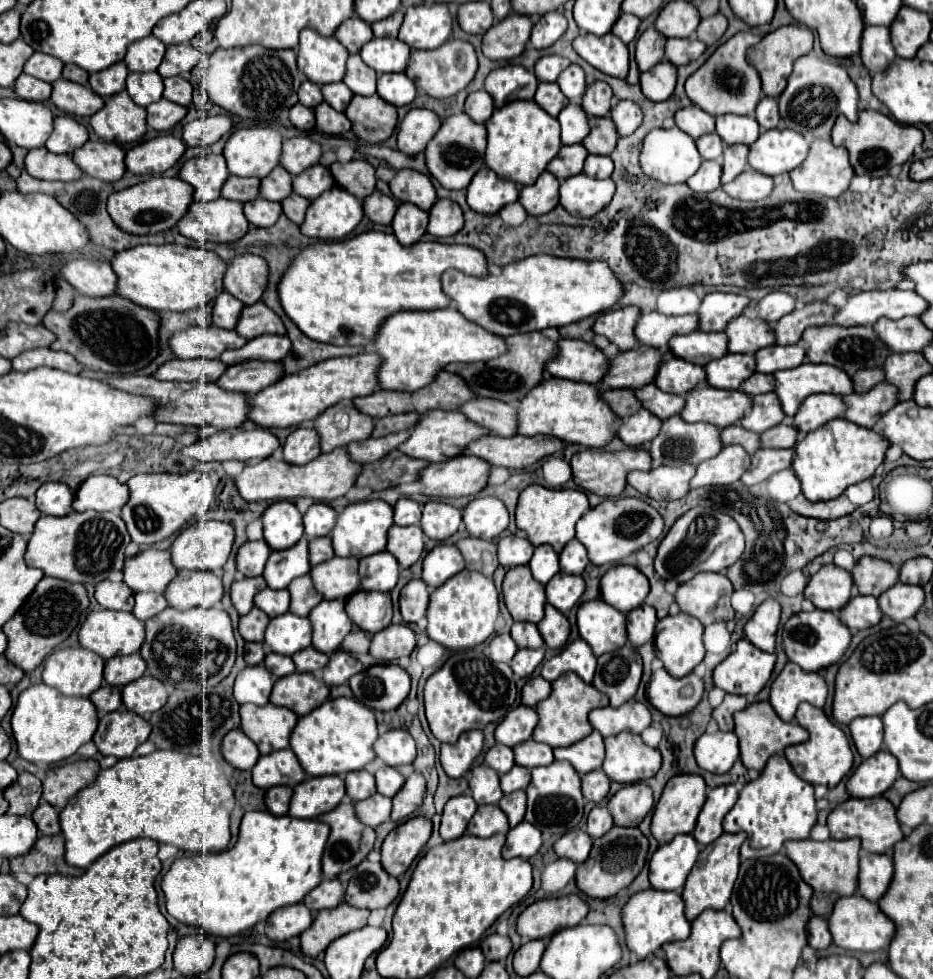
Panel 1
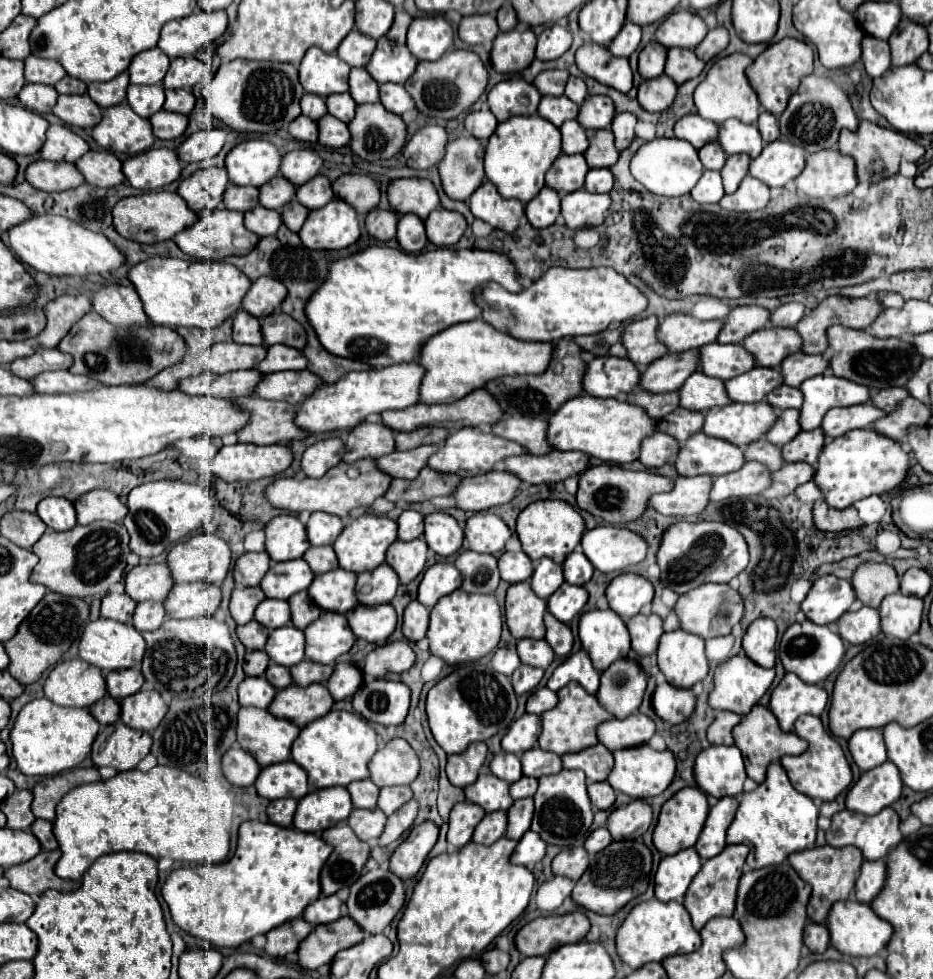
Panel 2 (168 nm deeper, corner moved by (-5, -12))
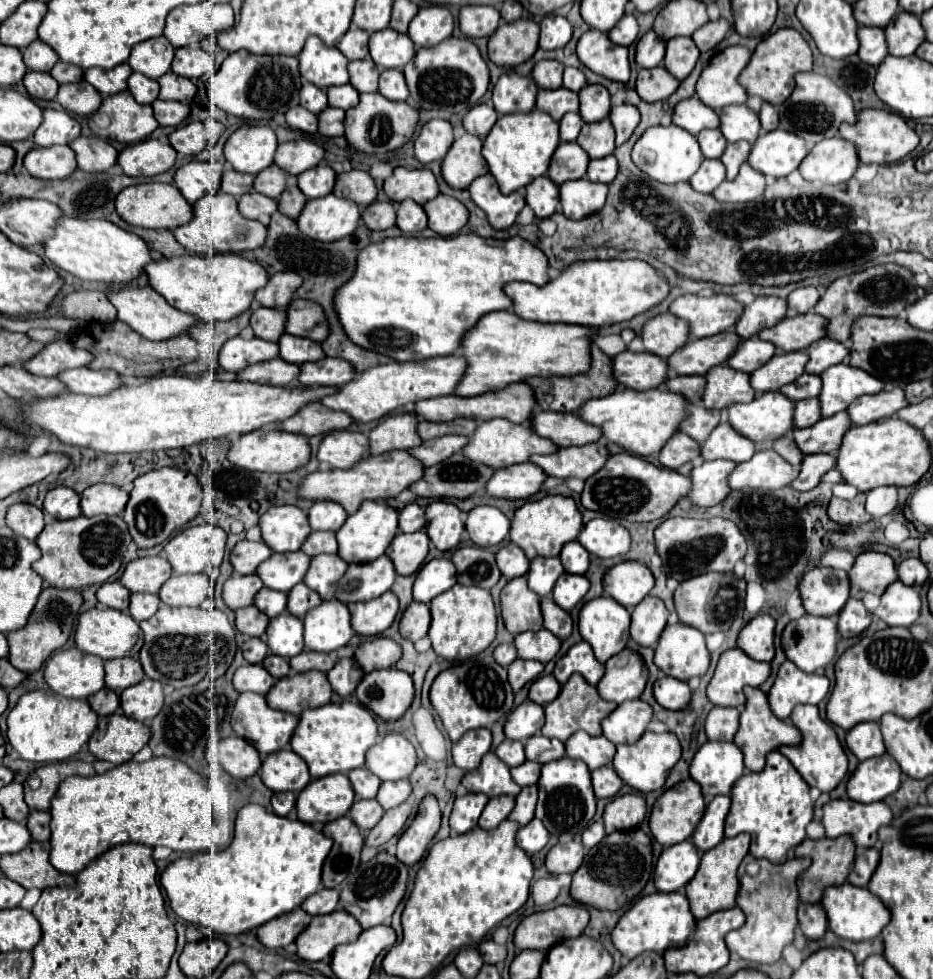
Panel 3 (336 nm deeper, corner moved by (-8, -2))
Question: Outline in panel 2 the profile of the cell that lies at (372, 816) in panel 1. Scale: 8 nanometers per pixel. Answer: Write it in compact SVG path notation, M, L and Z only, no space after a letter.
M379 808L353 810L347 822L361 840L371 840L371 838L379 838L383 834L387 816Z

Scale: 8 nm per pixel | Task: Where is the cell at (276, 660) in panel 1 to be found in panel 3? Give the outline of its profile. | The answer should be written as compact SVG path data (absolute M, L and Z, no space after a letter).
M268 654L268 656L264 658L262 666L264 666L276 680L290 674L290 664L288 664L288 660L282 658L282 656L276 656L276 654Z

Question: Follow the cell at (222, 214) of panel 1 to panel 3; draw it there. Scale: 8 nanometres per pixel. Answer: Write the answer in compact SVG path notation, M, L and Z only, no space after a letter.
M212 194L206 198L200 198L194 204L194 218L184 224L178 226L174 230L174 236L178 238L178 242L194 252L194 254L226 254L226 252L244 252L244 250L254 250L260 248L264 244L266 238L266 226L258 220L246 220L242 218L242 214L238 212L236 206L236 198L230 198L230 194Z

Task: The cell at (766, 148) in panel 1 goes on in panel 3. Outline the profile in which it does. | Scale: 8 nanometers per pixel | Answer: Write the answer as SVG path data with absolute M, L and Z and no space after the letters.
M774 130L760 136L750 152L750 166L766 176L782 178L794 172L806 158L808 150L802 138L786 130Z

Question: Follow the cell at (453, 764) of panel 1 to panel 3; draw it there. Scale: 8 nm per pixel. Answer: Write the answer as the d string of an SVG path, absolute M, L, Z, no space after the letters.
M488 728L468 730L460 738L460 742L452 746L454 764L462 770L474 770L480 764L482 756L490 750L490 744L492 744L492 734Z

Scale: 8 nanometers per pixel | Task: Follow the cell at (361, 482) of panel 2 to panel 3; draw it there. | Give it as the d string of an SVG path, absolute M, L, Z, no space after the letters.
M394 450L380 456L368 456L362 462L358 462L352 470L330 470L330 472L314 472L302 480L300 494L310 500L332 500L344 506L348 514L354 514L364 500L388 500L398 496L400 492L408 490L410 484L418 482L422 478L424 466L422 462L416 462L414 456L410 456L404 450Z

